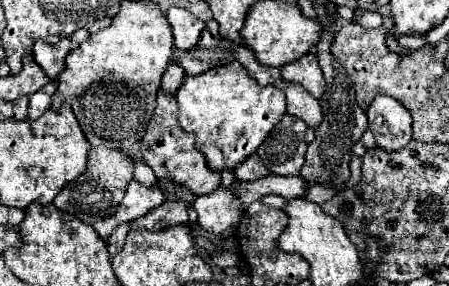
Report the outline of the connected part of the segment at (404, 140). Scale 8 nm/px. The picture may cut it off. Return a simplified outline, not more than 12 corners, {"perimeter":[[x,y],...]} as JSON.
{"perimeter":[[390,96],[366,110],[376,146],[402,150],[412,140],[408,110]]}

